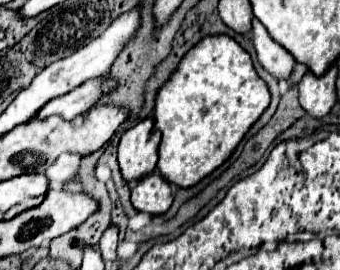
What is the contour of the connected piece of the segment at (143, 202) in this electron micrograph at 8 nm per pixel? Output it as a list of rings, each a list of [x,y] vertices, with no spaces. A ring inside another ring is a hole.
[[[150,173],[142,177],[132,187],[132,205],[138,211],[146,211],[150,215],[160,215],[172,205],[172,187],[160,173]]]

